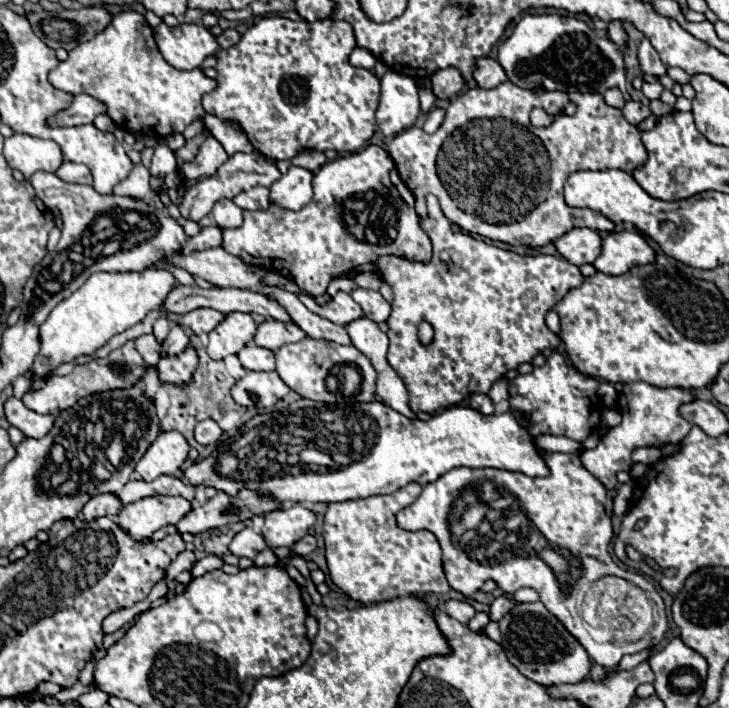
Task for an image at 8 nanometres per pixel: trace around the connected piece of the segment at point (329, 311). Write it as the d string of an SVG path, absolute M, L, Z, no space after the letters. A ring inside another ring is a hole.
M337 292L331 300L331 304L327 304L327 308L319 308L307 294L297 294L297 298L311 308L315 314L339 324L339 326L347 326L357 318L363 318L363 310L359 308L359 304L355 304L355 300L351 300L349 294L345 292Z

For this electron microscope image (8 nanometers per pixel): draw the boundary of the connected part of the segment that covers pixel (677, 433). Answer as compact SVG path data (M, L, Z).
M645 382L625 384L619 392L619 398L617 398L617 412L623 416L621 424L607 430L607 434L601 438L597 448L581 452L579 458L581 458L583 466L597 480L601 480L605 488L613 490L617 486L617 472L621 472L621 470L629 472L629 464L631 464L629 458L635 448L673 444L673 442L681 442L687 436L687 432L691 430L693 424L687 422L679 414L679 406L685 402L693 402L693 400L695 400L695 396L683 388L661 390L661 388L653 388Z

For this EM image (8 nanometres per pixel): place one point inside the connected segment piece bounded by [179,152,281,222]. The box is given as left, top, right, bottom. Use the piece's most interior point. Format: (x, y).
(242, 171)

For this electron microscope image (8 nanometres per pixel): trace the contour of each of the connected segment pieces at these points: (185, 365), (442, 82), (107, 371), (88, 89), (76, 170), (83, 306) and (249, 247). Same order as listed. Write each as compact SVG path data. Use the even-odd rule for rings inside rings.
M185 348L181 354L175 356L163 356L157 362L157 374L159 380L165 384L177 384L187 386L199 366L199 356L195 348Z
M445 68L445 70L439 70L431 76L431 88L433 88L433 94L439 98L439 100L449 100L453 98L455 94L461 92L463 88L463 78L459 74L459 70L455 68Z
M127 340L121 348L109 352L107 358L97 358L97 360L91 360L89 364L75 366L75 370L71 374L67 374L67 376L53 376L53 378L49 378L39 392L27 392L23 396L23 404L29 410L33 410L33 412L57 416L63 410L75 406L75 402L79 398L85 398L85 396L91 396L91 394L99 394L99 392L107 392L107 390L139 386L143 376L147 374L147 370L149 370L149 366L145 364L143 356L137 352L135 342Z
M137 12L115 14L111 24L103 32L99 32L99 36L95 36L87 44L79 44L77 48L73 48L69 52L69 58L65 62L61 62L49 74L49 82L57 90L63 90L67 94L73 94L73 96L89 94L89 96L97 98L99 102L103 102L107 106L107 116L117 124L117 128L123 128L135 136L145 134L145 136L153 136L153 138L167 138L177 132L181 134L191 120L203 118L205 112L201 106L201 96L215 88L215 80L209 80L201 72L201 68L195 68L189 72L173 68L161 56L161 52L153 40L151 26Z
M63 162L59 170L55 172L61 180L65 182L77 182L77 184L91 184L93 176L85 164L75 164L75 162Z
M143 270L143 272L99 272L83 284L69 298L59 302L49 318L39 326L41 350L31 366L31 380L49 378L49 372L59 368L65 362L73 362L79 356L91 356L101 346L105 346L113 336L129 330L141 322L149 310L159 308L171 288L175 278L165 270ZM51 360L51 362L49 362Z
M369 144L361 152L339 156L337 160L323 164L323 168L315 172L313 198L305 208L293 212L293 210L283 210L271 204L269 210L263 210L263 212L245 212L243 214L245 220L241 228L223 230L223 248L229 254L239 256L243 262L263 266L263 268L267 268L267 258L283 260L295 284L307 294L311 294L319 306L325 306L331 300L331 296L327 294L327 286L331 284L331 280L355 278L357 266L373 264L381 256L399 256L399 258L427 264L433 254L431 240L421 228L415 210L403 202L403 198L391 184L389 172L393 168L395 168L395 162L389 156L389 152L375 144Z

